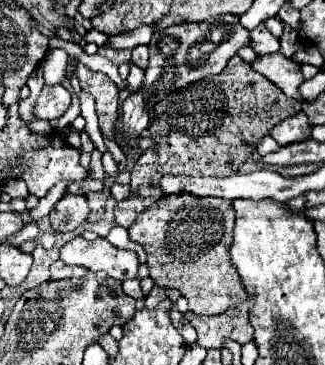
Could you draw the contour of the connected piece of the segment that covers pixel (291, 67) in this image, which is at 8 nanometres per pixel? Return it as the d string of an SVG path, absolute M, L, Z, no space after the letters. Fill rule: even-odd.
M275 52L275 54L265 54L257 58L251 66L257 72L261 72L265 78L269 78L273 84L277 84L287 96L303 102L303 98L299 96L299 86L305 78L297 62L285 58L281 52Z

